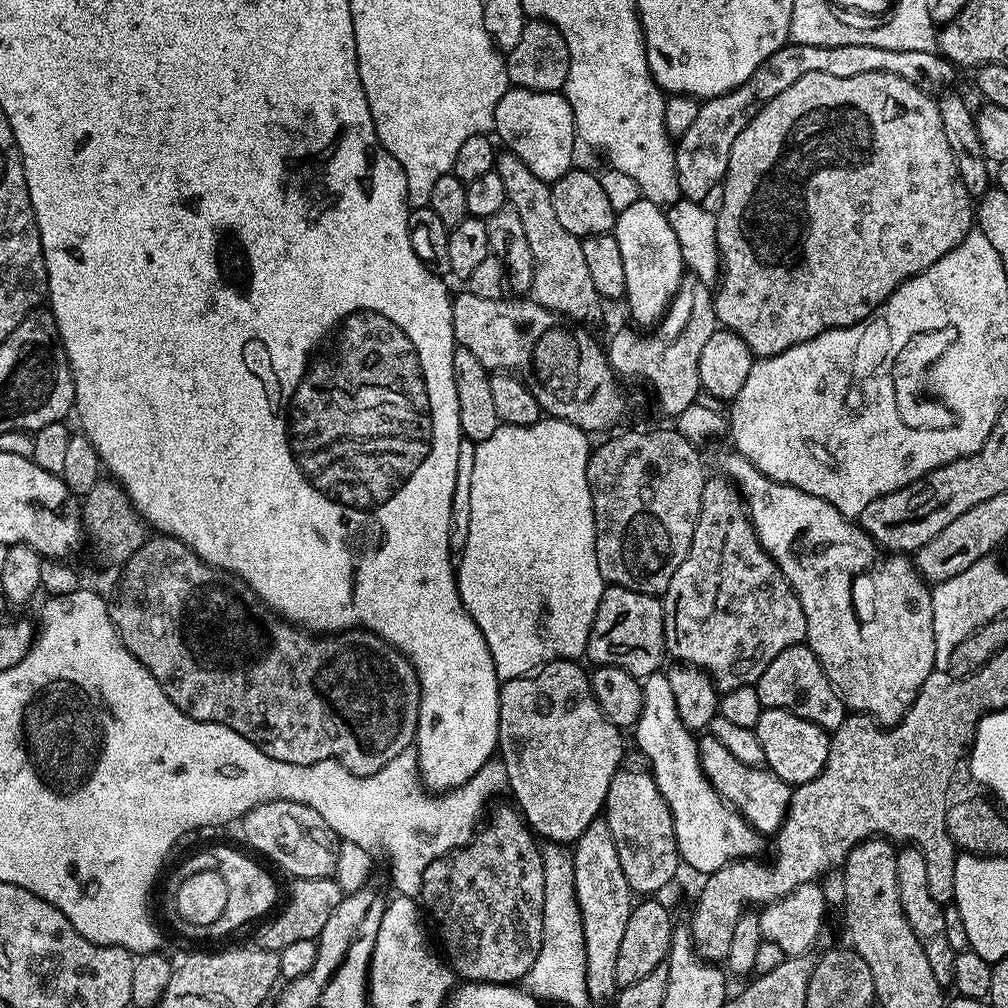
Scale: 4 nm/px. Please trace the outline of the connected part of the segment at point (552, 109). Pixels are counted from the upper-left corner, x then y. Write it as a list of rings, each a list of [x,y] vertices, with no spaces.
[[[515,86],[509,87],[494,110],[494,132],[499,143],[514,153],[533,174],[549,182],[562,178],[573,167],[572,151],[578,148],[574,126],[574,110],[560,92],[535,92]]]

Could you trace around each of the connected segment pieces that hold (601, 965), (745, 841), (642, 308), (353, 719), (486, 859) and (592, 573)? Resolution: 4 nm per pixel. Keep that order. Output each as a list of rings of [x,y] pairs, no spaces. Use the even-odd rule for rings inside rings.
[[[597,818],[594,822],[590,822],[590,826],[586,826],[586,830],[582,830],[582,834],[574,842],[574,849],[571,853],[572,869],[574,870],[574,890],[576,891],[576,901],[580,907],[580,917],[582,918],[582,938],[584,939],[584,949],[586,950],[586,990],[590,994],[593,1005],[599,1004],[611,1005],[616,999],[618,985],[616,983],[616,975],[618,974],[618,950],[622,943],[622,938],[626,934],[626,922],[630,922],[630,914],[634,907],[634,893],[630,885],[626,882],[626,874],[622,874],[622,862],[618,862],[618,846],[614,846],[614,834],[610,834],[610,826],[607,819]]]
[[[655,672],[642,680],[642,714],[634,725],[636,744],[642,755],[648,759],[647,767],[652,777],[656,779],[662,798],[666,798],[666,806],[670,806],[670,814],[674,822],[676,845],[680,851],[680,859],[699,874],[707,874],[726,866],[731,860],[756,858],[764,848],[765,837],[757,832],[739,812],[733,810],[721,796],[716,793],[714,786],[706,778],[700,765],[700,746],[693,729],[687,728],[678,718],[678,708],[674,706],[674,690],[670,687],[670,678],[663,672]]]
[[[643,198],[618,213],[614,235],[626,270],[624,300],[632,315],[631,323],[644,330],[651,329],[668,313],[670,302],[686,275],[678,237],[670,228],[665,209]]]
[[[149,535],[147,542],[119,571],[120,581],[116,584],[116,593],[108,600],[110,618],[126,650],[130,650],[130,654],[134,654],[134,658],[138,658],[138,662],[142,662],[142,666],[146,666],[146,670],[154,674],[158,686],[162,686],[170,702],[174,702],[174,706],[178,706],[178,710],[182,710],[190,718],[207,724],[224,724],[227,728],[242,734],[242,738],[254,742],[254,746],[258,746],[262,754],[269,758],[278,758],[278,762],[313,764],[323,760],[336,760],[339,764],[344,764],[346,770],[359,776],[369,776],[382,770],[382,766],[386,766],[390,758],[398,758],[398,754],[413,747],[420,713],[420,683],[410,661],[393,644],[386,643],[381,636],[366,632],[363,628],[353,628],[317,638],[313,633],[273,612],[241,576],[235,576],[224,568],[210,566],[205,560],[198,558],[198,554],[194,554],[189,544],[184,544],[173,536]]]
[[[509,806],[501,812],[496,812],[492,816],[492,824],[488,824],[479,829],[472,839],[460,848],[448,851],[442,858],[434,858],[430,866],[422,873],[422,887],[420,888],[420,900],[423,907],[428,910],[436,921],[440,938],[444,944],[443,951],[450,954],[448,957],[449,967],[453,973],[471,983],[488,984],[516,984],[519,983],[529,972],[534,961],[538,958],[538,952],[542,948],[543,917],[545,912],[545,866],[541,845],[538,846],[537,837],[530,831],[527,823],[522,819],[519,811],[515,807]]]
[[[541,418],[526,426],[501,424],[481,444],[476,445],[474,454],[474,474],[470,485],[470,524],[469,533],[463,551],[459,553],[455,565],[458,594],[478,630],[482,630],[482,638],[486,638],[486,646],[490,650],[490,658],[494,658],[494,670],[501,682],[513,680],[519,676],[528,676],[555,660],[579,661],[587,653],[588,639],[592,623],[598,610],[598,602],[605,590],[604,579],[598,570],[596,557],[596,519],[592,509],[592,495],[588,485],[588,454],[590,451],[589,433],[583,432],[565,420]]]

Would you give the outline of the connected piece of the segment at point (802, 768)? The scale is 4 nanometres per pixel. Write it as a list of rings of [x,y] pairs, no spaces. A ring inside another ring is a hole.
[[[765,708],[762,718],[758,718],[756,733],[758,742],[762,742],[764,764],[787,784],[805,784],[823,770],[830,736],[814,722],[806,722],[806,718],[798,718],[798,714],[790,714],[786,710]]]

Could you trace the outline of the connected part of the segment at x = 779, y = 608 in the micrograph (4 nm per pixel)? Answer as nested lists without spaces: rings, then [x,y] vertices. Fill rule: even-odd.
[[[727,478],[705,479],[700,513],[694,526],[694,538],[682,566],[674,570],[670,586],[662,594],[664,606],[664,647],[673,661],[684,666],[701,668],[712,677],[721,693],[738,686],[755,685],[756,680],[790,646],[807,637],[806,614],[796,597],[796,591],[780,572],[780,567],[768,557],[748,519],[748,509],[737,485]]]

